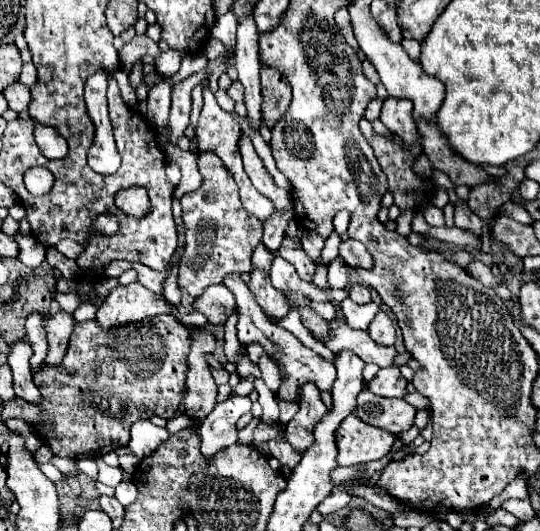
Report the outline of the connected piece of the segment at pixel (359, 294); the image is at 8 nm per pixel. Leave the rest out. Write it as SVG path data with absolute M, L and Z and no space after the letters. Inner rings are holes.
M352 284L350 286L350 298L356 302L356 304L368 304L370 302L370 290L362 284Z

